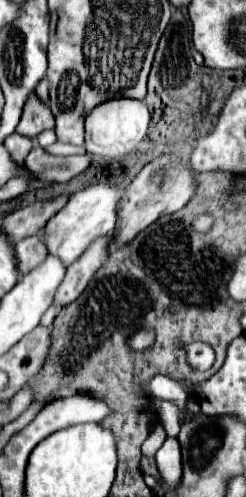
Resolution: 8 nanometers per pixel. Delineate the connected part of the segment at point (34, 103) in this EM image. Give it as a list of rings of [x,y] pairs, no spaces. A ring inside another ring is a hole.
[[[31,94],[31,98],[27,100],[27,106],[23,108],[23,116],[21,122],[17,126],[17,134],[25,136],[25,138],[37,138],[37,134],[41,134],[47,128],[55,126],[55,118],[49,110],[49,106],[45,106],[35,94]]]

